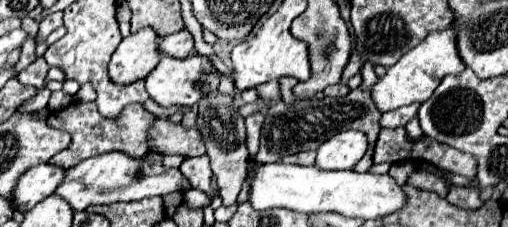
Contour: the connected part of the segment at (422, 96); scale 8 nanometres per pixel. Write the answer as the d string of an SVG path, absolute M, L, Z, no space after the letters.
M454 26L436 34L428 34L424 42L406 52L404 58L400 58L394 66L386 68L386 74L378 78L378 82L372 86L372 100L382 114L388 110L396 110L400 106L426 102L434 94L436 86L444 76L458 74L460 70L466 68L464 62L460 62L460 56L456 54L456 42L452 42L452 30Z

